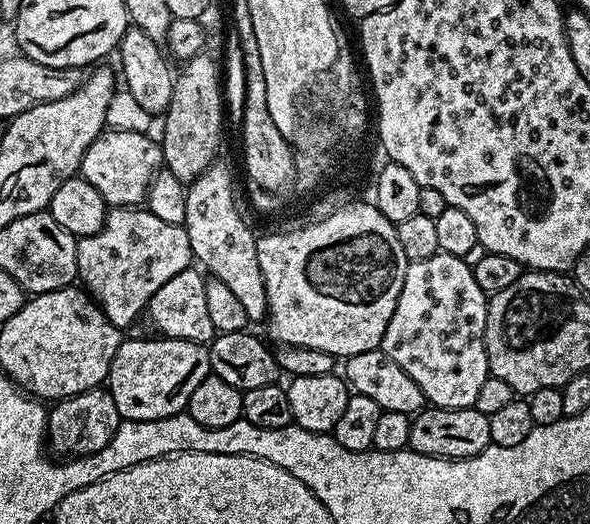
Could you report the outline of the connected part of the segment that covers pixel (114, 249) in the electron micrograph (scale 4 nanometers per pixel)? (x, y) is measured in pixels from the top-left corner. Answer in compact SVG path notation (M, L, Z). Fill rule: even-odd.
M141 206L110 207L99 232L93 236L80 237L77 241L77 275L84 291L97 301L101 313L122 330L128 330L136 322L137 315L140 312L142 315L148 309L149 300L155 294L155 290L159 290L159 286L171 282L175 274L179 274L193 263L191 242L187 238L184 226L163 221Z

